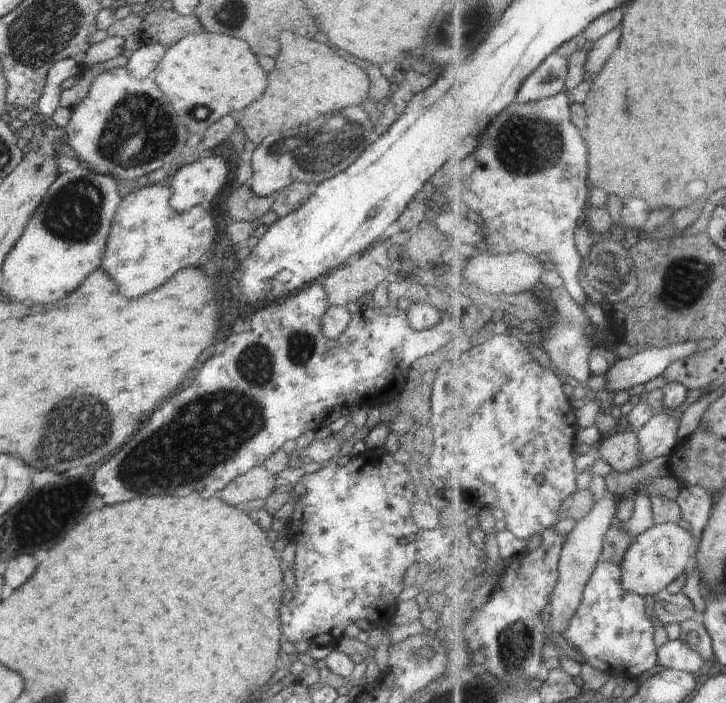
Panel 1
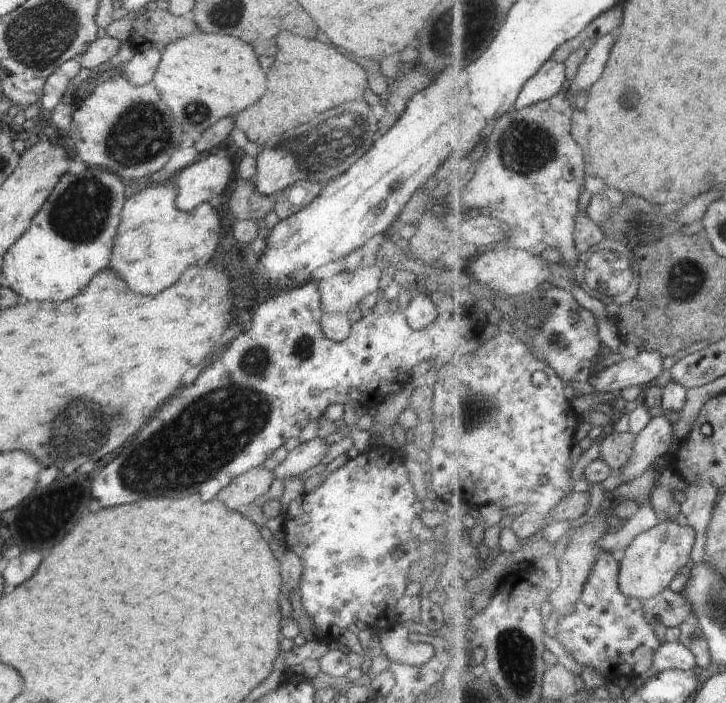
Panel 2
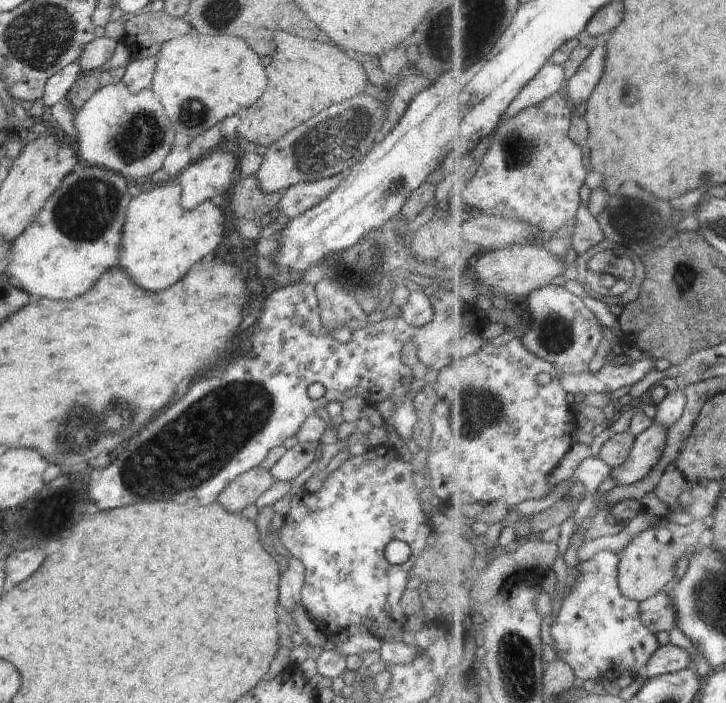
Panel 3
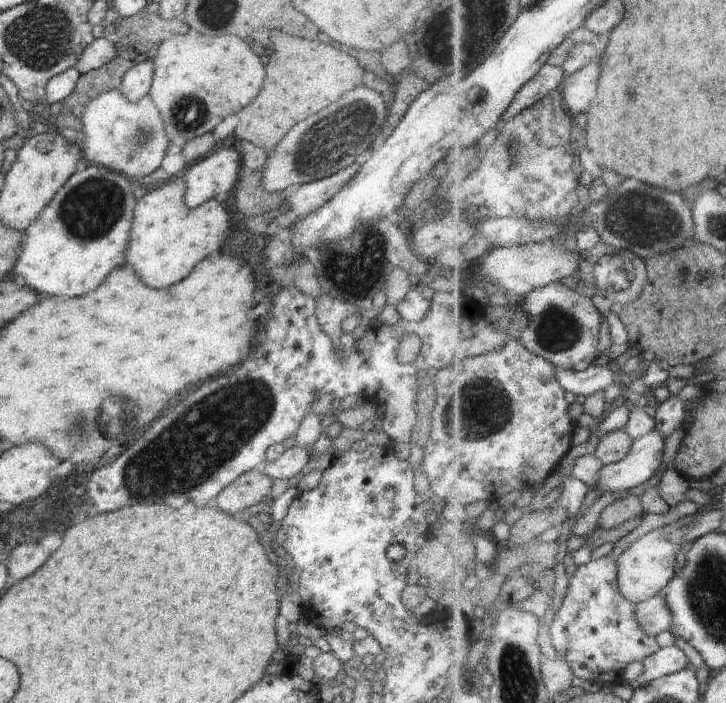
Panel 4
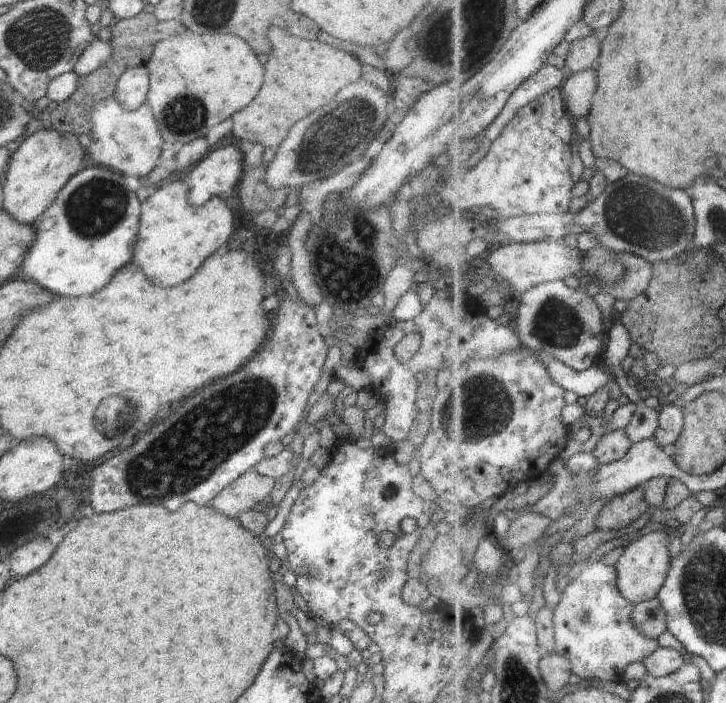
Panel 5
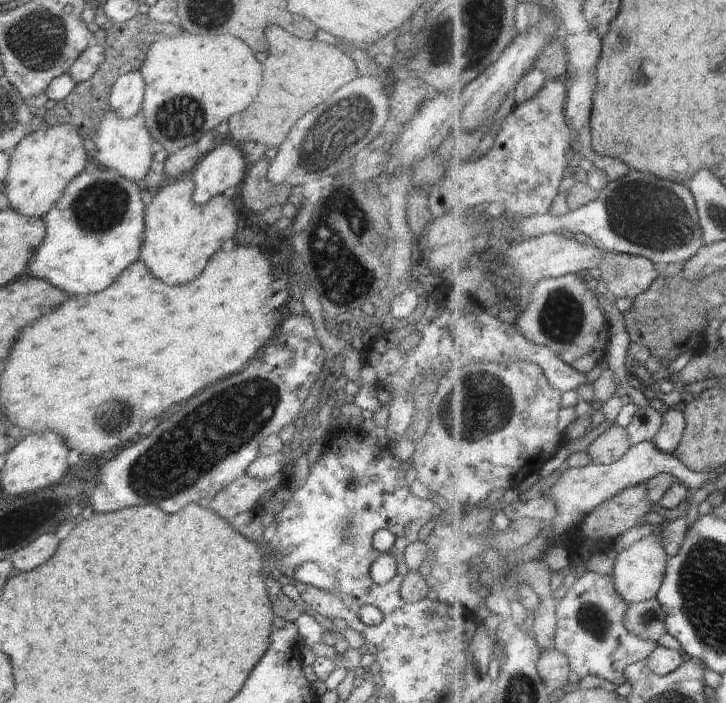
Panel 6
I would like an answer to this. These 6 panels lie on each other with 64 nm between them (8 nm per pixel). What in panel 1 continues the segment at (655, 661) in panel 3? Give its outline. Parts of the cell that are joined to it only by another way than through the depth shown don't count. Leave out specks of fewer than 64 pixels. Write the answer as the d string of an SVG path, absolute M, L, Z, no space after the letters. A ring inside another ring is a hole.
M682 639L668 641L660 648L658 655L660 665L669 669L678 669L690 673L700 674L706 660L697 650L690 648Z

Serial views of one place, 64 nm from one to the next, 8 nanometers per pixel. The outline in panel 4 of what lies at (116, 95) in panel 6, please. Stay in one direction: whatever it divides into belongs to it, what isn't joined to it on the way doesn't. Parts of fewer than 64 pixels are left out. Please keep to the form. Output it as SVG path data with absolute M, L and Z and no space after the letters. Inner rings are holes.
M150 59L135 63L120 80L120 94L124 94L128 102L140 102L144 96L149 94L153 70L154 64Z

